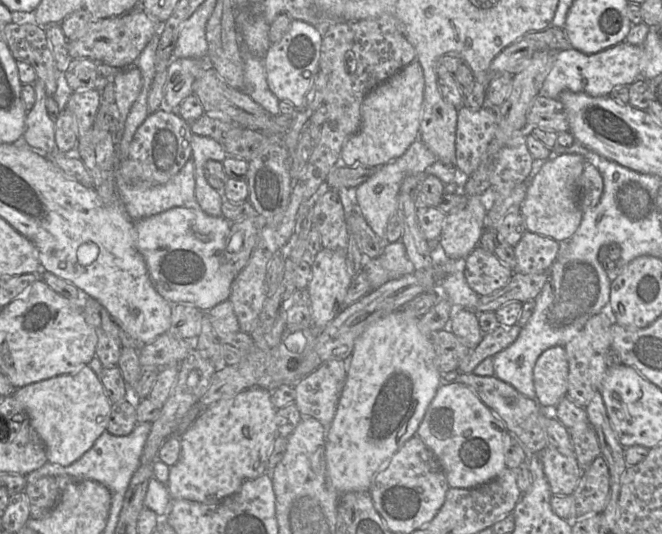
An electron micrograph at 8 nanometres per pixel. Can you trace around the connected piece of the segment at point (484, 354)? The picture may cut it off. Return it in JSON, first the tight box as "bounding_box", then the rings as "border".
{"bounding_box":[459,324,521,373],"border":[[[515,324],[498,326],[493,331],[484,334],[481,342],[474,349],[470,349],[470,352],[462,361],[459,372],[473,373],[476,366],[485,358],[494,357],[510,346],[517,339],[520,331],[521,327]]]}

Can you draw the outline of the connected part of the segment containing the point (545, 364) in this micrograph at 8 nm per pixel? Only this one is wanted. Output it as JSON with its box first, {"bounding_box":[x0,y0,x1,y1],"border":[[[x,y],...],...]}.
{"bounding_box":[533,346,568,407],"border":[[[553,346],[541,353],[533,370],[536,401],[541,407],[555,407],[567,396],[568,373],[568,359],[563,346]]]}

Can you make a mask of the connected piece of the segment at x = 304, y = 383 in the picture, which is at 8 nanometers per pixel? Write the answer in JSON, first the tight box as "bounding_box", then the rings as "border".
{"bounding_box":[294,359,348,429],"border":[[[329,359],[294,384],[295,405],[303,416],[311,416],[327,429],[345,385],[348,359]]]}

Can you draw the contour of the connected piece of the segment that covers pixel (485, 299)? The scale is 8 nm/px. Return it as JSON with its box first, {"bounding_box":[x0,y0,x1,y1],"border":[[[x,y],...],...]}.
{"bounding_box":[476,271,549,314],"border":[[[515,271],[510,281],[503,288],[490,295],[480,296],[476,307],[477,314],[495,312],[503,305],[518,301],[535,301],[549,278],[549,271],[540,274],[523,274]]]}

